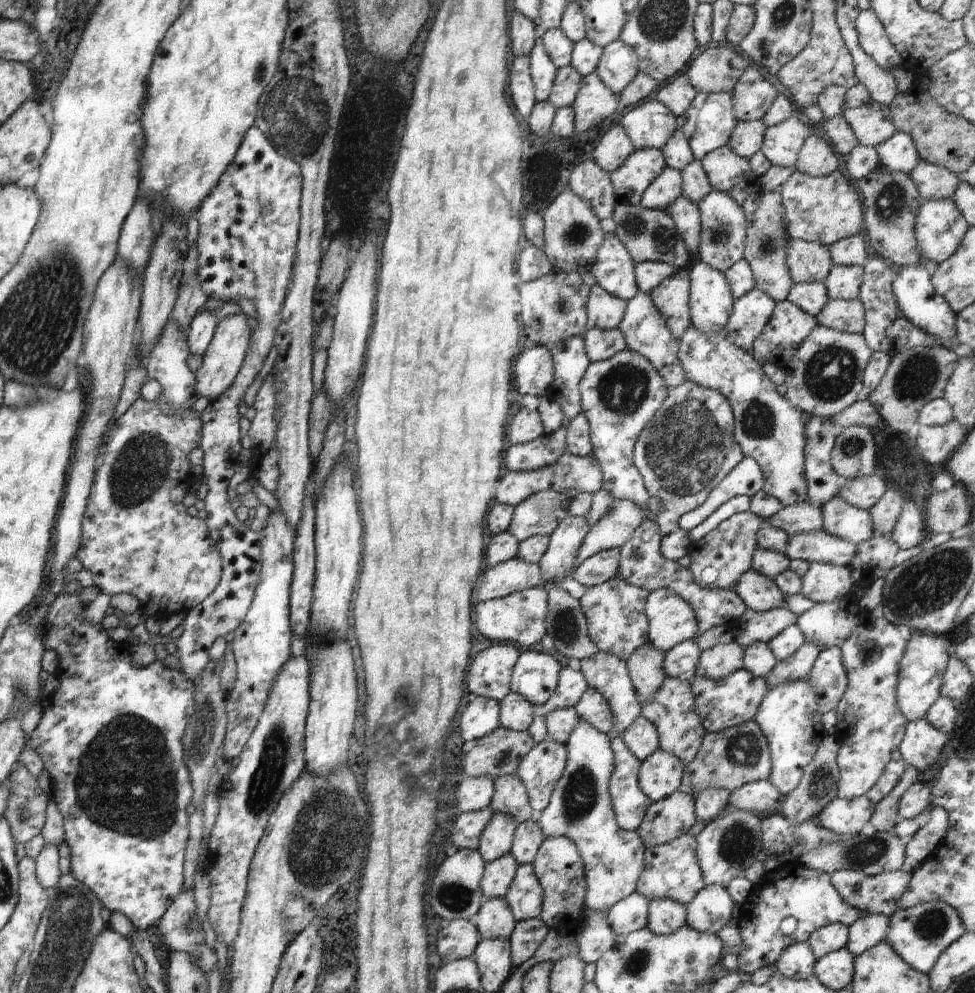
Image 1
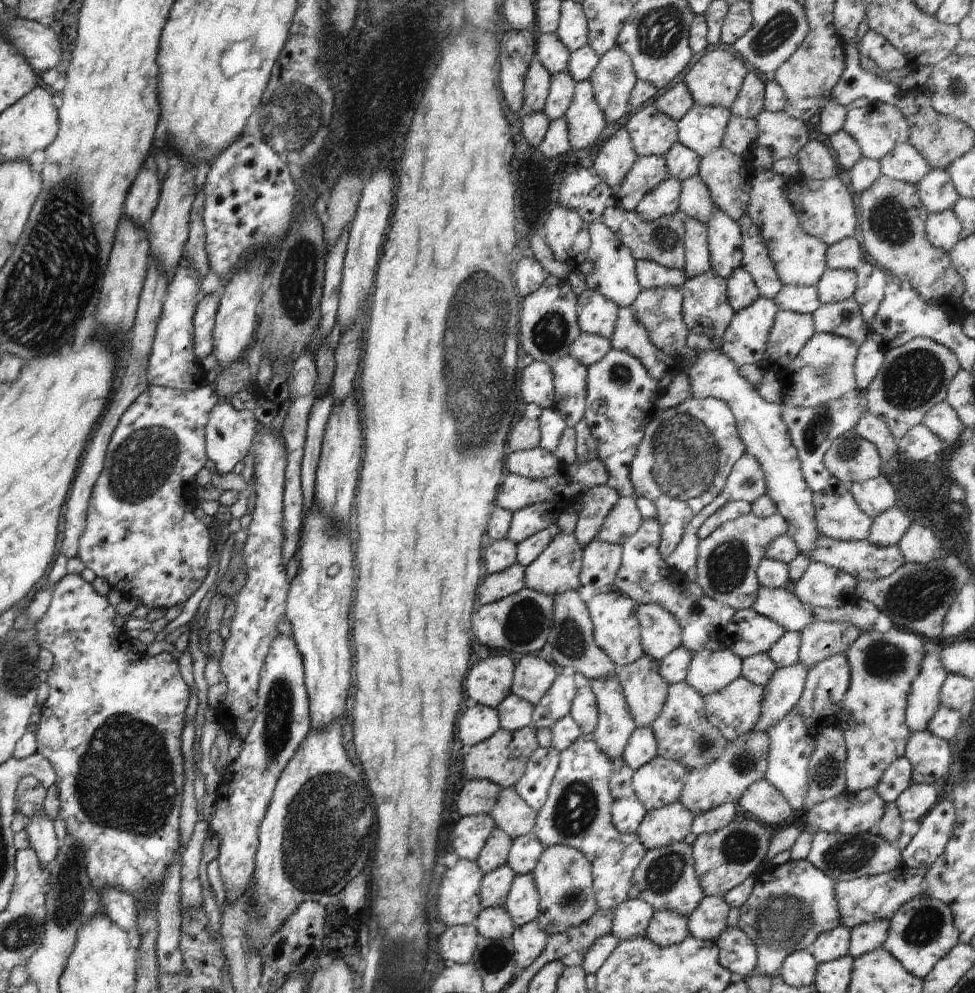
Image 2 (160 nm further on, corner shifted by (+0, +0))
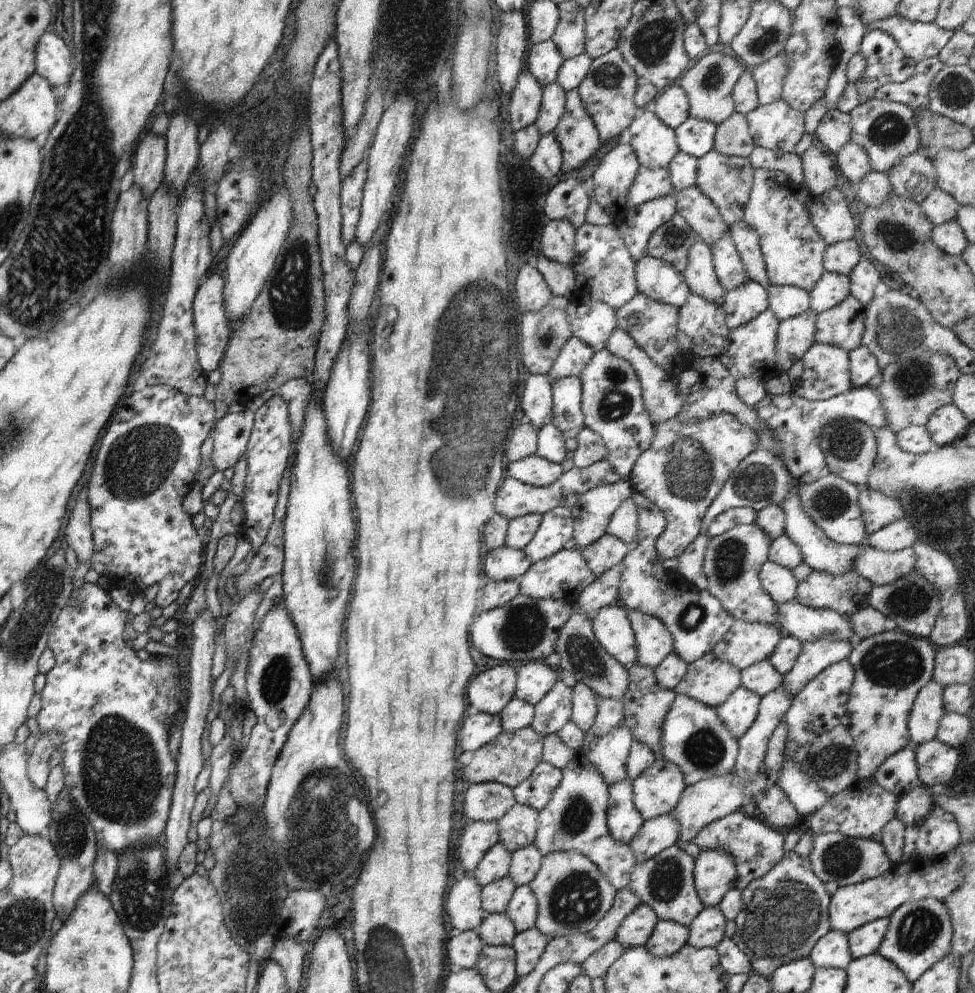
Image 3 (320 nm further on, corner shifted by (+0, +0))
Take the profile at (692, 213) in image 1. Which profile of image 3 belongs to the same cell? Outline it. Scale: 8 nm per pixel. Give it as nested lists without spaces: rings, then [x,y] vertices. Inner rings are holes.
[[[700,238],[690,247],[683,275],[692,293],[722,304],[725,290],[718,280],[711,248]]]

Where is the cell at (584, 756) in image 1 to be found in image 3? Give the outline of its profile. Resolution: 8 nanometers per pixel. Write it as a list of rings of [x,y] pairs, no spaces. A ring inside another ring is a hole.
[[[584,748],[562,769],[562,778],[550,802],[539,812],[539,825],[534,846],[546,856],[553,852],[578,851],[602,871],[616,891],[628,887],[635,858],[628,845],[614,840],[607,827],[609,784],[587,759]]]

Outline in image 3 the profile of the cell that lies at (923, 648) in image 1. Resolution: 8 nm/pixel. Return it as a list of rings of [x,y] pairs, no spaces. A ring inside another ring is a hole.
[[[932,678],[918,692],[907,720],[911,746],[927,743],[937,738],[939,720],[946,712],[943,705],[944,689]]]

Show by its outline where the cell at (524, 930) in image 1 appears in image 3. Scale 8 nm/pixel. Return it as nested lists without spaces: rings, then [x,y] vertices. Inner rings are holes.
[[[536,927],[516,933],[511,947],[516,953],[515,971],[518,977],[530,974],[536,968],[548,941],[547,936]]]

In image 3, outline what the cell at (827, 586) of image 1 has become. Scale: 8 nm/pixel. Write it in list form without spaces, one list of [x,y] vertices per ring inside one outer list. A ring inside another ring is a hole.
[[[812,571],[805,581],[797,584],[795,600],[807,607],[830,609],[848,617],[856,611],[869,606],[868,593],[872,590],[872,587],[873,584],[869,580],[854,571],[838,576]]]

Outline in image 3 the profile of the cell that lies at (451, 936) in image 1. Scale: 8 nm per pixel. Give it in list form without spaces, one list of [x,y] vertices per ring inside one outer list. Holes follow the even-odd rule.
[[[462,931],[448,940],[446,954],[453,968],[470,969],[475,966],[484,945],[476,931]]]

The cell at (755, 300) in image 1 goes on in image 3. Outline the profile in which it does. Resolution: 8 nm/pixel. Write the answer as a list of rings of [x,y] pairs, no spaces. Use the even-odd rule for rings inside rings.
[[[766,309],[750,322],[729,332],[725,346],[717,356],[718,360],[729,370],[729,379],[736,382],[741,378],[756,377],[766,382],[783,372],[776,367],[775,362],[779,324],[777,316],[770,309]]]

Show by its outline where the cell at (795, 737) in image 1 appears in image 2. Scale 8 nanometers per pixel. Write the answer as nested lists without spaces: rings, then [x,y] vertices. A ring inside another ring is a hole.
[[[792,712],[767,730],[769,755],[765,778],[784,795],[793,811],[806,807],[805,800],[809,785],[808,765],[815,749],[815,734],[810,735],[808,731],[809,728],[805,726],[803,718]]]

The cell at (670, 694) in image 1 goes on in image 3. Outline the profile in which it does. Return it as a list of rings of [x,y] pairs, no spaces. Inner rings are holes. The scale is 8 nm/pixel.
[[[677,694],[665,716],[661,734],[662,758],[680,768],[685,785],[723,777],[732,772],[739,751],[738,739],[730,734],[715,708]]]

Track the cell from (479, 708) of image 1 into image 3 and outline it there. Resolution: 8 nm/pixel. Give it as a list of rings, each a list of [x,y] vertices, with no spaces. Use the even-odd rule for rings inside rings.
[[[478,712],[462,722],[460,746],[462,750],[478,750],[503,733],[500,715]]]

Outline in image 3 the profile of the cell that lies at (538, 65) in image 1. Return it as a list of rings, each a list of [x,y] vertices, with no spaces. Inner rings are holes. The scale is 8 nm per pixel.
[[[526,69],[518,75],[517,83],[506,100],[509,103],[508,126],[512,133],[534,125],[543,99],[543,86]]]

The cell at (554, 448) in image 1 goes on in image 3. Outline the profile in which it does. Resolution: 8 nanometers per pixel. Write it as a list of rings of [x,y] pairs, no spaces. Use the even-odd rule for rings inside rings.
[[[537,454],[507,463],[508,476],[535,487],[547,487],[554,484],[563,472],[560,464],[550,462]]]

